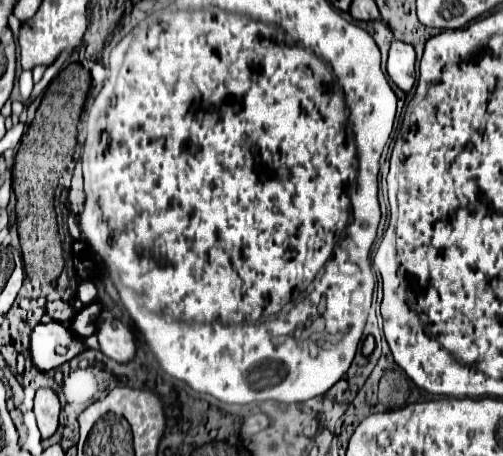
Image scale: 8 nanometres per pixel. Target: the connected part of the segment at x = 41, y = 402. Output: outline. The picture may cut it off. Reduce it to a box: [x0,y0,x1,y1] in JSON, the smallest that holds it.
[33,388,59,438]

